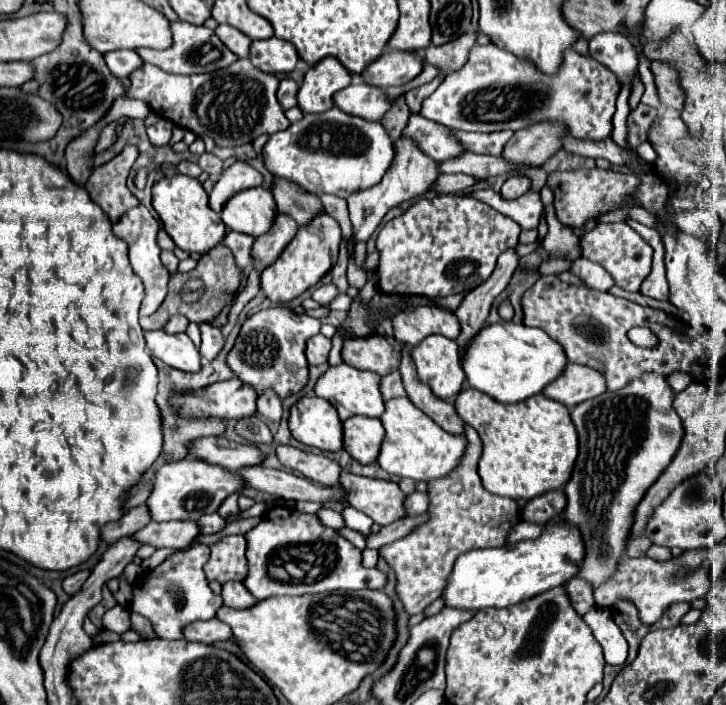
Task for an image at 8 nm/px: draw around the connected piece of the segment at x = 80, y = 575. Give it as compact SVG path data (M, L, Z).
M80 570L80 572L76 572L76 574L72 574L72 576L68 576L68 578L64 578L64 582L62 582L62 588L64 588L64 592L66 594L76 594L80 588L82 588L82 584L84 584L84 580L88 578L88 570Z

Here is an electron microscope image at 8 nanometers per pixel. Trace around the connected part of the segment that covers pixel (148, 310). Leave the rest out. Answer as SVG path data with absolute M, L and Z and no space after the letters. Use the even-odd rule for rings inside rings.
M138 204L136 208L128 210L128 214L124 214L124 218L120 218L114 224L114 234L120 236L122 240L126 240L128 248L130 248L130 264L134 268L134 272L142 278L144 288L146 288L146 296L142 300L142 308L140 308L140 316L150 316L158 310L158 306L164 302L166 292L168 292L168 270L162 266L160 262L160 248L158 248L158 230L160 224L158 220L146 210L144 204Z

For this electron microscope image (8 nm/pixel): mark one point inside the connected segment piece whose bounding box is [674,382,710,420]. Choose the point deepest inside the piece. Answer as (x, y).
(687, 401)

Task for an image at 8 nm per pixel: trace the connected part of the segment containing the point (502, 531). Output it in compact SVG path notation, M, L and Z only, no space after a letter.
M464 426L468 448L462 464L448 476L428 482L428 522L416 526L412 534L382 546L378 552L396 574L396 594L408 616L420 614L442 594L442 586L456 558L472 548L498 548L508 540L508 532L520 522L520 506L516 500L494 496L484 490L478 476L478 460L482 442L472 426Z

